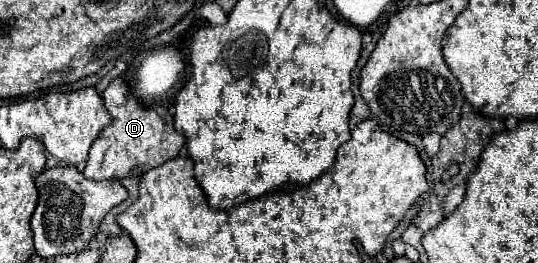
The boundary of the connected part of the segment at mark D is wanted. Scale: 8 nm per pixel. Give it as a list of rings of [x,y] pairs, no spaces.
[[[114,79],[108,89],[102,93],[104,105],[112,115],[108,127],[102,129],[98,139],[92,143],[90,157],[84,167],[84,175],[88,179],[124,179],[142,171],[142,175],[174,157],[180,155],[184,147],[184,137],[176,133],[174,119],[164,105],[144,105],[138,101],[124,79]]]

